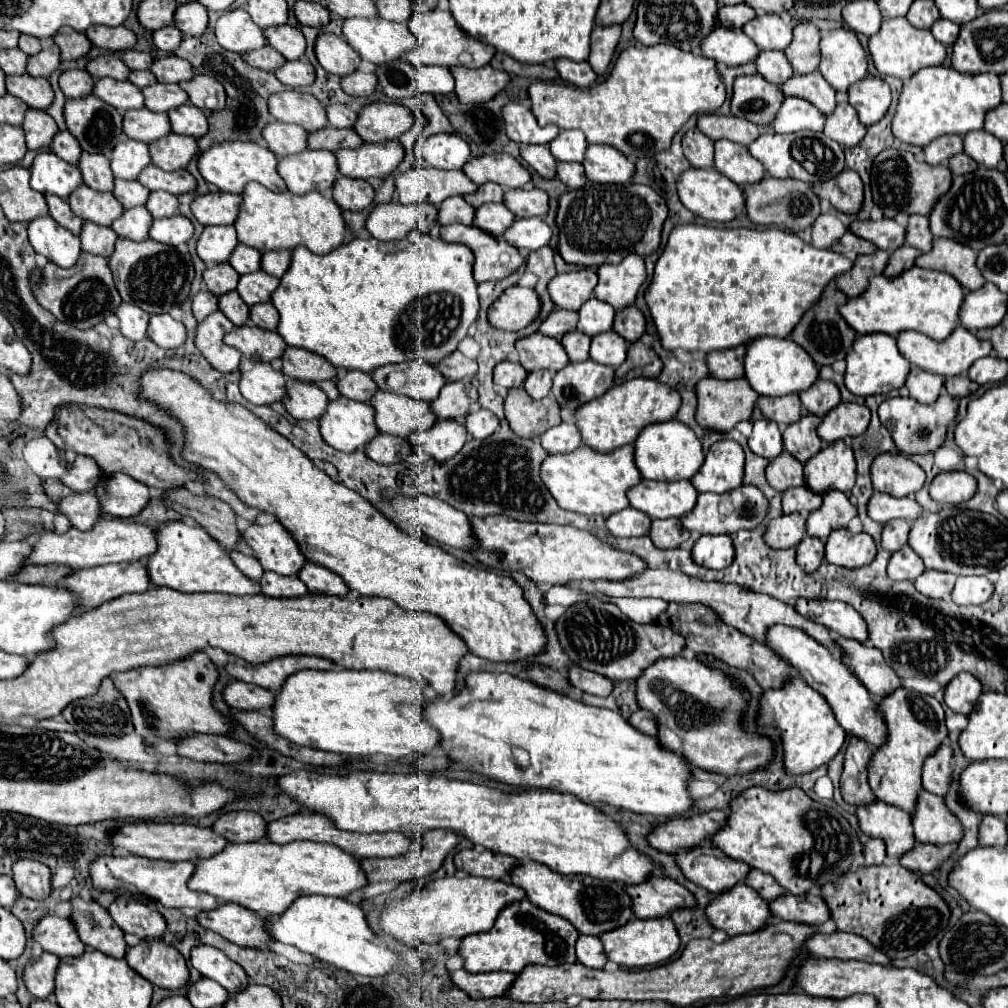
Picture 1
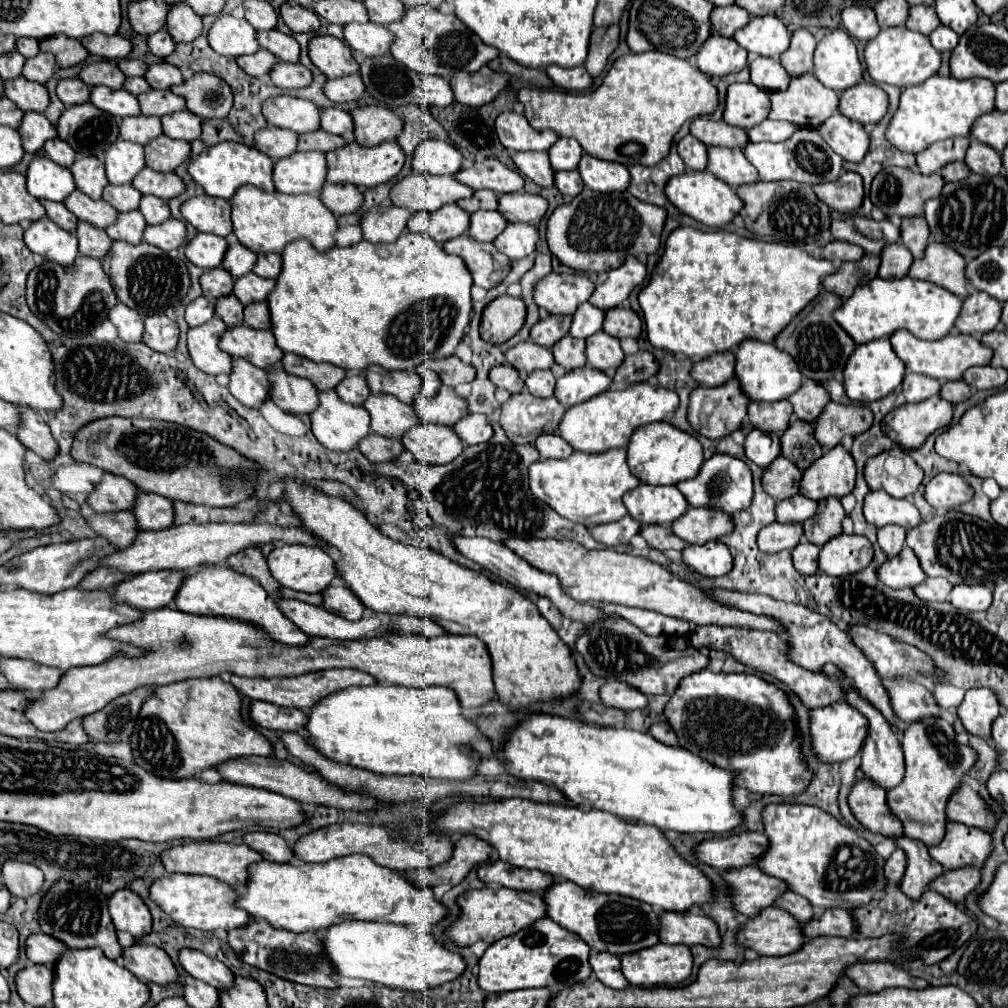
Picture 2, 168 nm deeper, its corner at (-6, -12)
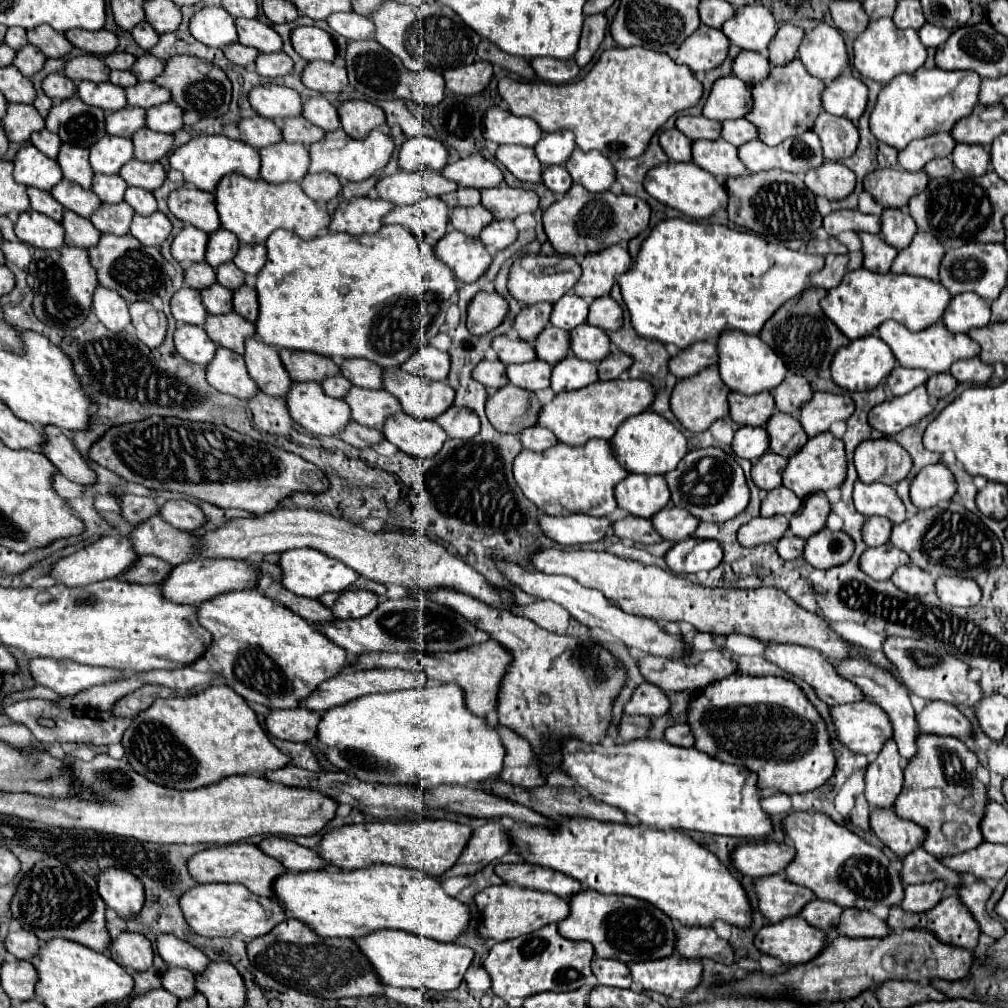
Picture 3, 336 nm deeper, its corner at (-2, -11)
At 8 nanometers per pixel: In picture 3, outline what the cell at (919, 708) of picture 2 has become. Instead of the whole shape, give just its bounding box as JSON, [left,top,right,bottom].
[915,701,971,739]

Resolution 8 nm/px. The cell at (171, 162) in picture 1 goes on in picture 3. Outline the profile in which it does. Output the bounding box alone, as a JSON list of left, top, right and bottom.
[133,127,173,163]

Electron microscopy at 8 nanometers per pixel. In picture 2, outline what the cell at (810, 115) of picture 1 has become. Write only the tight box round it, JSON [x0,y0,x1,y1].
[747,120,799,142]

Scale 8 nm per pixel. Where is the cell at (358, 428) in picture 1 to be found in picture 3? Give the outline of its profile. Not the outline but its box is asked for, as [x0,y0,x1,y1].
[285,383,351,437]

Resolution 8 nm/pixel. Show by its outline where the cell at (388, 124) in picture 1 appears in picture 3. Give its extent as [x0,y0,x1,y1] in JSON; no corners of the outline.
[337,101,385,139]

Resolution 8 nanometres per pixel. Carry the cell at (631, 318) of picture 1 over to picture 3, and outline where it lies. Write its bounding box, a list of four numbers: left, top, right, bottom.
[587,295,623,331]

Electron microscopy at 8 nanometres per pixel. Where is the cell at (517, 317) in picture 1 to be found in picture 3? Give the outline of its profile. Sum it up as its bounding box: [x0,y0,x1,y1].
[467,291,509,335]

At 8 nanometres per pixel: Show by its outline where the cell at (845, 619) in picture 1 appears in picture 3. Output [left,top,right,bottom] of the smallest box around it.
[883,637,983,705]

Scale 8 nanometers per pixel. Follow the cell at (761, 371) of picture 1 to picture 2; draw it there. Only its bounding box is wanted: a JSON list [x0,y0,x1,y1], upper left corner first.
[735,340,801,402]

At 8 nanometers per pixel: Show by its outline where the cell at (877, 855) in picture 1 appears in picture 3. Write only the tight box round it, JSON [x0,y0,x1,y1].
[901,847,961,887]

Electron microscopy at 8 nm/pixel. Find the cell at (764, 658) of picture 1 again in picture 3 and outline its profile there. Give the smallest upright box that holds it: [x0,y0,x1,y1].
[765,643,863,705]

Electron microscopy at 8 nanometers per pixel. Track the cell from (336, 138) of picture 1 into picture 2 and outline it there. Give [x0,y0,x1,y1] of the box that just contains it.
[297,130,347,152]

